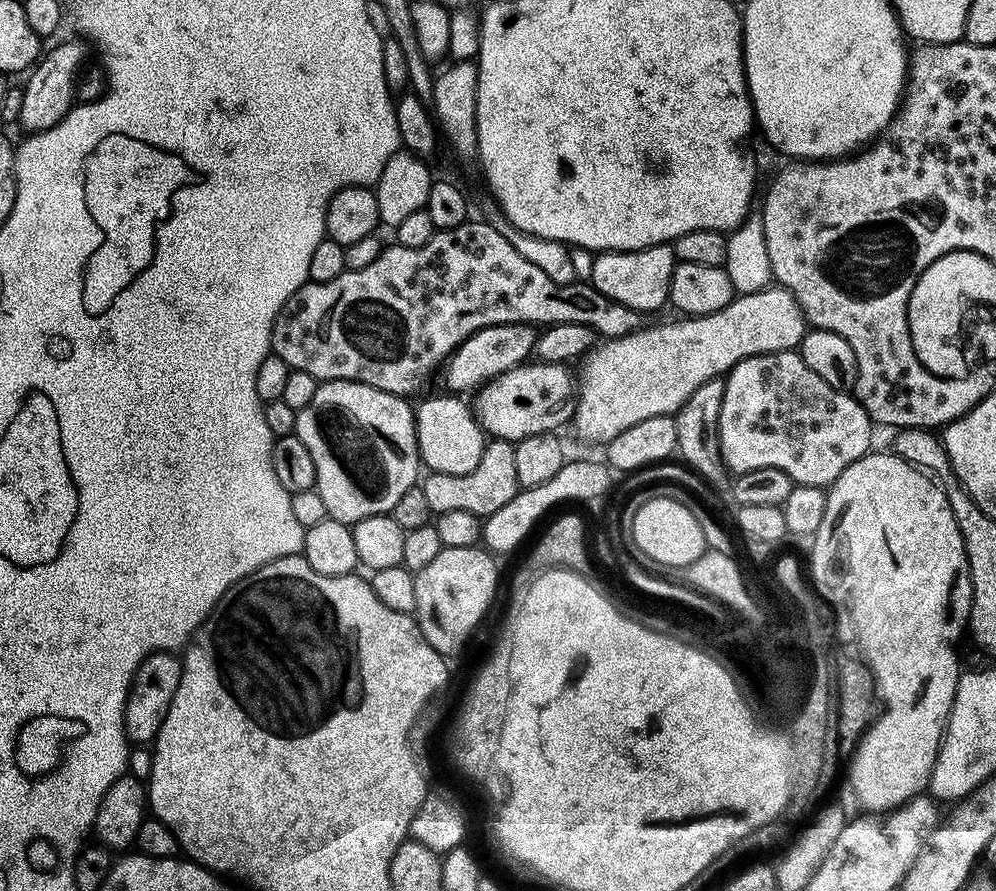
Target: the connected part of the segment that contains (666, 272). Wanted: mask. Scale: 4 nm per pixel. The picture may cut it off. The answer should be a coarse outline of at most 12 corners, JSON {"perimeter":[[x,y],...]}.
{"perimeter":[[669,243],[599,253],[589,283],[647,314],[666,304]]}

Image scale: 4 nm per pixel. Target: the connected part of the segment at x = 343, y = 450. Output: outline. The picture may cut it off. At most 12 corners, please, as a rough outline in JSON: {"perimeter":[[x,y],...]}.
{"perimeter":[[325,380],[296,413],[329,520],[387,516],[422,476],[403,399]]}

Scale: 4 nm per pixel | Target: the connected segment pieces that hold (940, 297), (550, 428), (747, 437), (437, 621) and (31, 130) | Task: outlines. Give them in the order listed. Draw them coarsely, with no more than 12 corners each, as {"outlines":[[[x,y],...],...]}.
{"outlines":[[[922,270],[904,300],[914,358],[966,382],[972,270]],[[525,362],[475,393],[489,437],[555,433],[576,412],[562,364]],[[799,351],[727,373],[727,471],[827,489],[874,425]],[[446,548],[415,573],[420,632],[460,652],[496,596],[493,553]],[[64,42],[23,83],[17,127],[52,129],[76,100],[87,45]]]}

